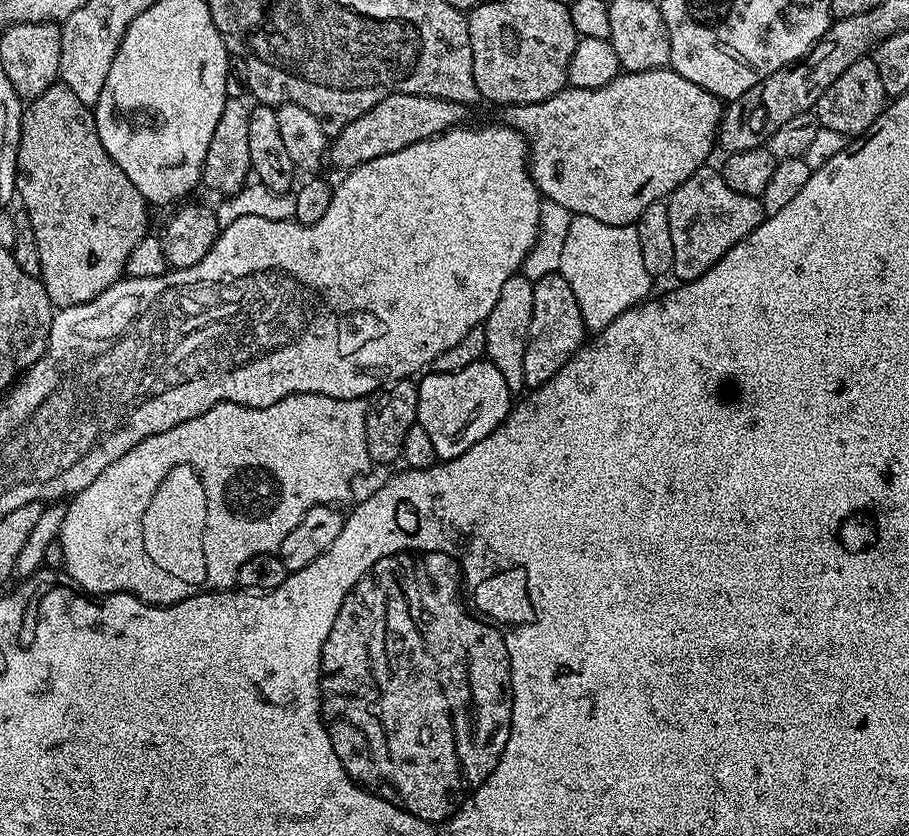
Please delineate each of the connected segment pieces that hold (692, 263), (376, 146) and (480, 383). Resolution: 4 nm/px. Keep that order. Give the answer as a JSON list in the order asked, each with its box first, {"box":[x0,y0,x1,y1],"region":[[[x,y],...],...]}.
[{"box":[667,166,765,282],"region":[[[712,166],[699,168],[667,197],[670,214],[670,238],[674,241],[673,277],[687,282],[706,274],[742,238],[746,238],[765,220],[764,205],[755,196],[738,194],[726,186],[723,175]]]},{"box":[327,94,465,168],"region":[[[390,94],[390,98],[382,98],[378,106],[366,110],[362,118],[354,118],[354,122],[335,133],[327,159],[336,168],[357,168],[366,162],[374,162],[374,158],[406,150],[406,146],[414,146],[423,140],[432,140],[443,132],[449,132],[451,128],[461,127],[465,123],[464,111],[465,105],[459,104],[456,100],[443,100],[418,94]]]},{"box":[416,360,514,461],"region":[[[479,360],[453,372],[429,371],[419,377],[418,414],[416,422],[426,430],[441,461],[466,454],[474,442],[482,442],[512,411],[514,394],[506,386],[506,378],[487,360]]]}]

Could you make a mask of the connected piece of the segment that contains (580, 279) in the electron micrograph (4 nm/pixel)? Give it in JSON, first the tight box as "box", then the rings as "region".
{"box":[560,215,654,333],"region":[[[573,215],[570,231],[566,233],[566,243],[562,249],[560,276],[570,282],[570,290],[574,290],[574,298],[578,298],[578,310],[582,310],[582,322],[589,333],[601,332],[618,314],[636,307],[649,299],[648,292],[654,284],[654,277],[648,273],[642,262],[642,245],[638,242],[638,230],[635,224],[626,226],[610,226],[606,222],[598,222],[598,218]]]}

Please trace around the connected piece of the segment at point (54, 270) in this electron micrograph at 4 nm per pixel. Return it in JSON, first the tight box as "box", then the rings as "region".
{"box":[16,82,150,309],"region":[[[62,82],[27,101],[20,114],[20,144],[16,147],[16,190],[22,211],[34,226],[38,241],[38,258],[42,258],[40,281],[50,302],[57,309],[90,304],[125,275],[127,259],[141,239],[149,235],[150,205],[144,196],[122,174],[122,166],[106,154],[106,146],[98,138],[95,111],[82,103]]]}

